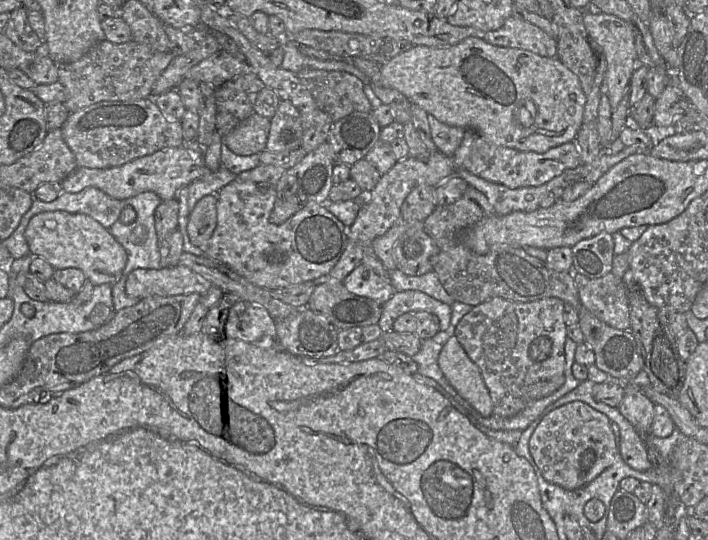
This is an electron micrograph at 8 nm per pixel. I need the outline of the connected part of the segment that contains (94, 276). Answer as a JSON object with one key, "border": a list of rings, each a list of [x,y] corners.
{"border":[[[41,212],[30,219],[24,236],[30,254],[45,259],[54,269],[80,269],[94,286],[115,284],[127,262],[127,253],[123,246],[108,229],[85,214]]]}

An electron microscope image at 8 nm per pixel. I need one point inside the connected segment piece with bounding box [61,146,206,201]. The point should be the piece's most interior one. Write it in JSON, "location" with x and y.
{"location":[164,172]}

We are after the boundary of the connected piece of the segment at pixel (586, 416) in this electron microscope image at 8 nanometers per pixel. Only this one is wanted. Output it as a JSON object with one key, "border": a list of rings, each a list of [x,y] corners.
{"border":[[[573,401],[541,418],[530,438],[529,450],[546,481],[577,490],[613,464],[616,444],[610,419],[582,401]]]}

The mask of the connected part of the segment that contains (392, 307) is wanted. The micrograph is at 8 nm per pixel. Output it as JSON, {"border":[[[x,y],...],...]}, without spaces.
{"border":[[[416,290],[396,291],[383,305],[378,325],[383,333],[394,331],[393,324],[399,316],[423,311],[438,317],[441,331],[448,329],[452,317],[451,306]]]}

